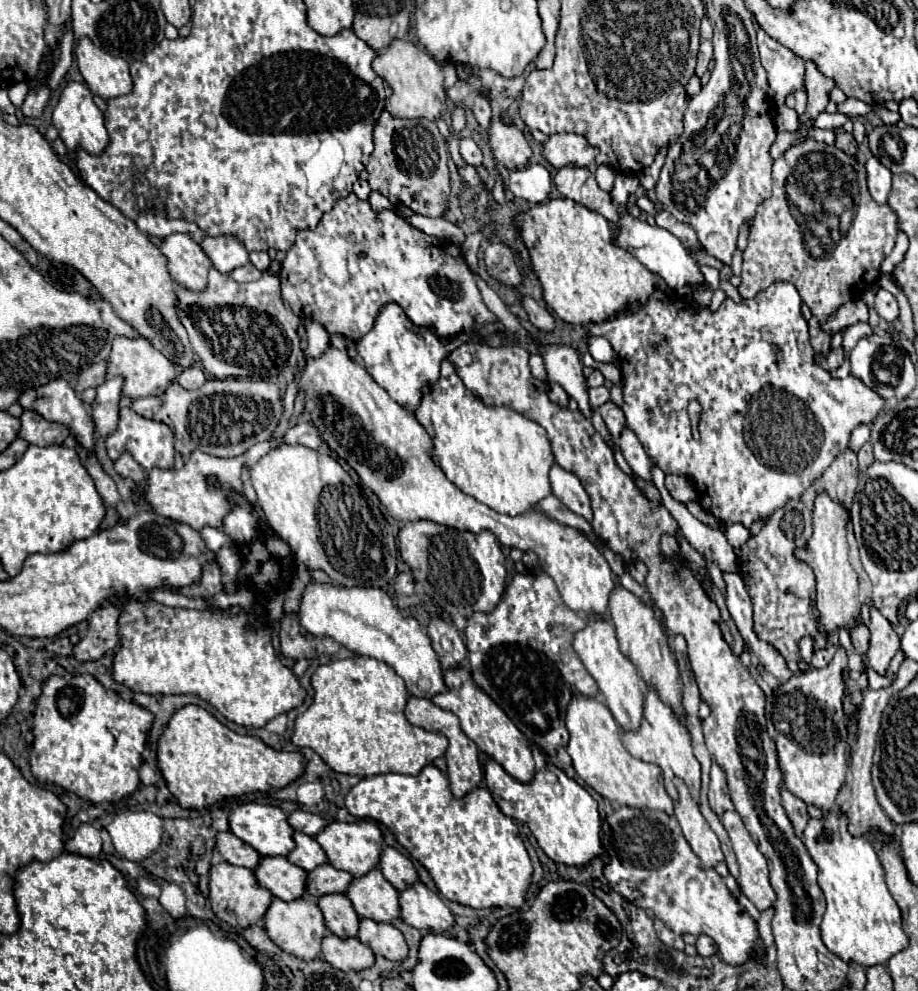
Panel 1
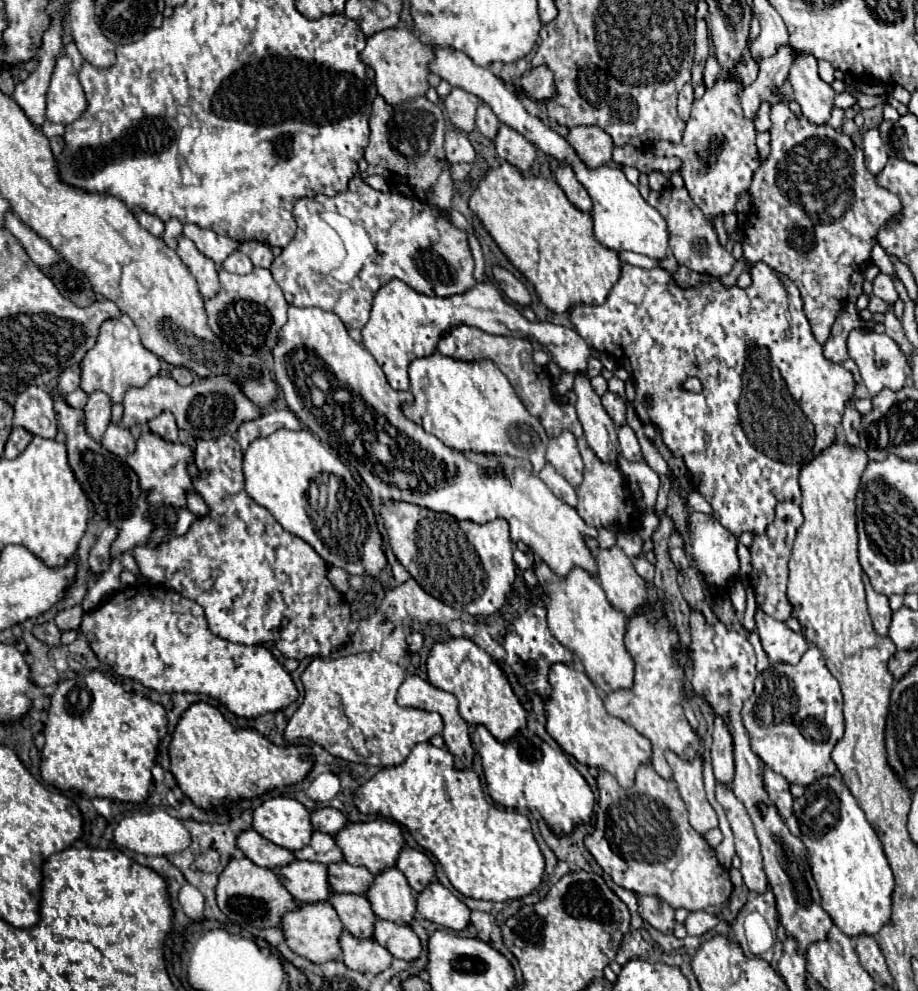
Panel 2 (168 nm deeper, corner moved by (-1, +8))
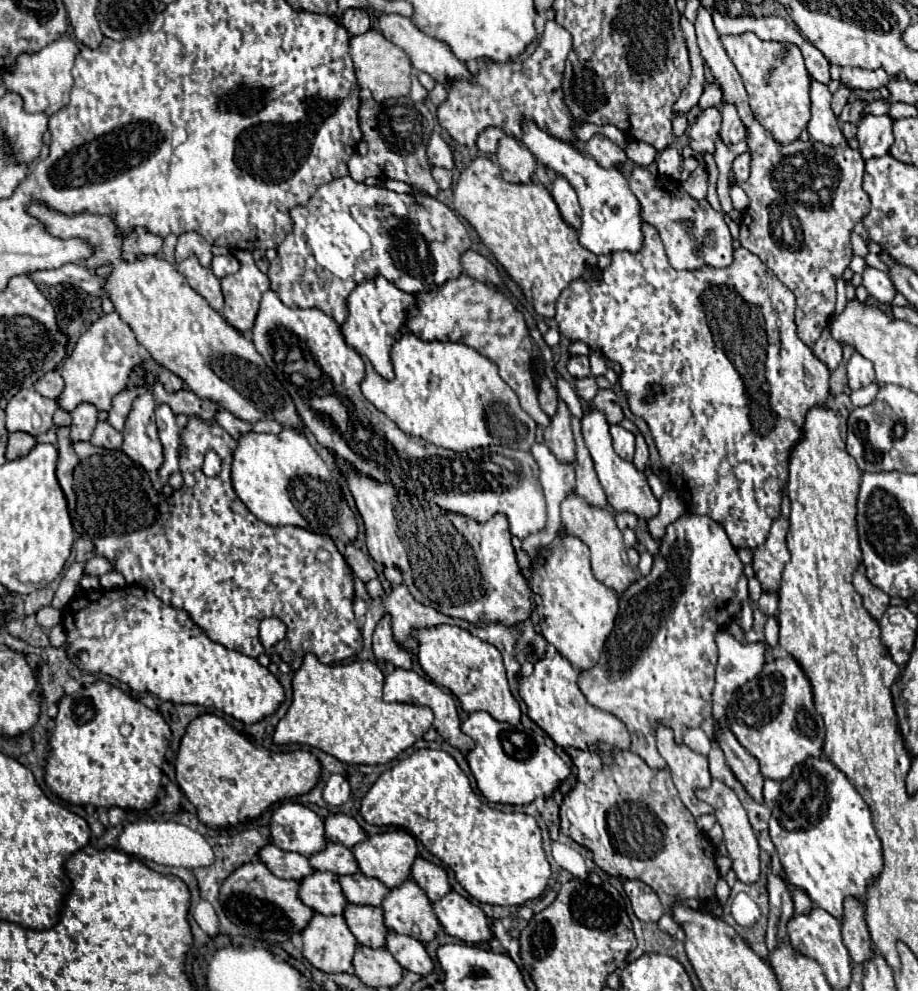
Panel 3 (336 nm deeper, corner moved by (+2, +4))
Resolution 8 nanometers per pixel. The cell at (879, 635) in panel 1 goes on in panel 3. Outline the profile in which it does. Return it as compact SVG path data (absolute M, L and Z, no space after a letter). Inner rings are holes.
M859 565L855 575L853 575L853 587L855 591L863 597L863 605L865 609L875 617L881 619L881 615L885 613L885 609L889 607L889 595L885 595L881 589L873 587L871 581L865 575L865 567Z

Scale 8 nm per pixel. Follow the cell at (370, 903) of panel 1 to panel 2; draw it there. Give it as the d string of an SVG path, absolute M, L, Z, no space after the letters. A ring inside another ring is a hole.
M396 867L378 873L364 895L378 919L408 925L416 917L416 895L408 887L404 873Z

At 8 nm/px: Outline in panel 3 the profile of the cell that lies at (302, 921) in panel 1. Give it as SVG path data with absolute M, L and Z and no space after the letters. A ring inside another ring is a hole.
M315 913L303 935L303 955L305 959L323 973L349 973L353 967L353 953L357 949L357 939L349 931L343 915L321 915Z

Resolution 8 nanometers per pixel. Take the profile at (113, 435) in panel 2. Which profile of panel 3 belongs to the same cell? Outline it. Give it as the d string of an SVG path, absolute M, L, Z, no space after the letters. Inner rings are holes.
M107 421L97 423L93 435L91 435L91 443L95 447L105 447L105 449L119 449L121 447L121 433L115 431L113 427L109 427Z

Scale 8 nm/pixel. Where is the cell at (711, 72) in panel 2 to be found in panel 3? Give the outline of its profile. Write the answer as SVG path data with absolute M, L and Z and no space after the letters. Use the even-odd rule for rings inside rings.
M713 83L713 85L707 85L697 107L699 109L707 109L707 107L719 107L721 105L721 89Z

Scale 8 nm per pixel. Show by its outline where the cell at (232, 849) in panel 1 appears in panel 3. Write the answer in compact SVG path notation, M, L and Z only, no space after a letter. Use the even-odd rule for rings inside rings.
M275 845L263 847L259 851L259 859L271 869L271 873L275 873L281 879L301 881L301 879L305 879L307 875L311 875L315 871L305 855L283 851Z

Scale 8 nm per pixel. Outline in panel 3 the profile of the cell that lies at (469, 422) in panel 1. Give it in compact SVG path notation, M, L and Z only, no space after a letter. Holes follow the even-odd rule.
M403 329L391 345L391 361L395 377L387 381L365 359L365 379L361 383L361 393L369 403L373 403L391 421L395 421L407 435L421 437L431 445L451 449L455 453L487 445L507 445L529 451L535 443L537 423L529 413L521 409L517 395L501 379L497 365L481 353L477 353L473 347L453 341L423 341L417 335Z

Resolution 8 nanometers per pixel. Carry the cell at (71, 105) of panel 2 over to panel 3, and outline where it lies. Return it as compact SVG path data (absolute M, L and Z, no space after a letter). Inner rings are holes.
M67 37L45 45L37 53L21 53L15 59L15 63L7 69L7 73L1 75L1 83L5 85L7 91L21 95L25 111L29 111L29 113L41 111L45 115L53 115L69 103L69 93L73 87L71 67L73 67L77 53L79 53L79 47L75 45L75 41L71 41Z

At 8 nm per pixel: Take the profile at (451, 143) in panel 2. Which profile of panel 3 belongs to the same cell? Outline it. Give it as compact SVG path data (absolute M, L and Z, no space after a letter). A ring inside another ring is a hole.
M433 133L427 145L427 159L431 165L437 167L445 167L445 169L453 169L453 153L449 149L449 145L443 141L441 135Z

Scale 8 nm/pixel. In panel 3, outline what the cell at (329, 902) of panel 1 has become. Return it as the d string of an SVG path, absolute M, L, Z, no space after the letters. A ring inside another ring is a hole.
M347 905L345 919L359 945L373 947L373 949L385 947L385 937L389 929L383 923L383 915L379 907Z

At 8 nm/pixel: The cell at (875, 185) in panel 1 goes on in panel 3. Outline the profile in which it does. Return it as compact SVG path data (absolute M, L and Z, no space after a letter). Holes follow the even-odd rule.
M865 115L859 121L857 139L863 159L885 155L893 145L893 119L889 115Z

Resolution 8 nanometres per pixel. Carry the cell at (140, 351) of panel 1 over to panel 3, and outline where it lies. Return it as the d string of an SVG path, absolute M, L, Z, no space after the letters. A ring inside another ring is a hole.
M109 313L99 317L75 343L73 351L65 357L61 365L61 377L65 381L63 393L57 397L57 405L63 411L73 411L79 403L91 403L97 411L109 411L111 399L127 387L131 371L141 365L139 343L131 327L121 321L119 313Z

